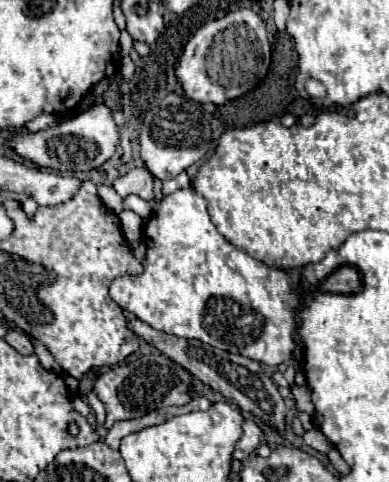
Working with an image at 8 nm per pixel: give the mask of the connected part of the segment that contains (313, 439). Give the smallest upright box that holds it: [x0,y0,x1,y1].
[303,429,333,454]

